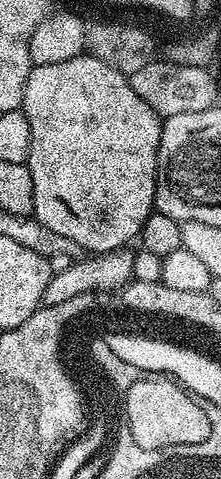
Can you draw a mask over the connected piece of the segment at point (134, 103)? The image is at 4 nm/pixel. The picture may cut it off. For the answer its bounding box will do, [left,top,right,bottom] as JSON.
[21,54,162,254]

